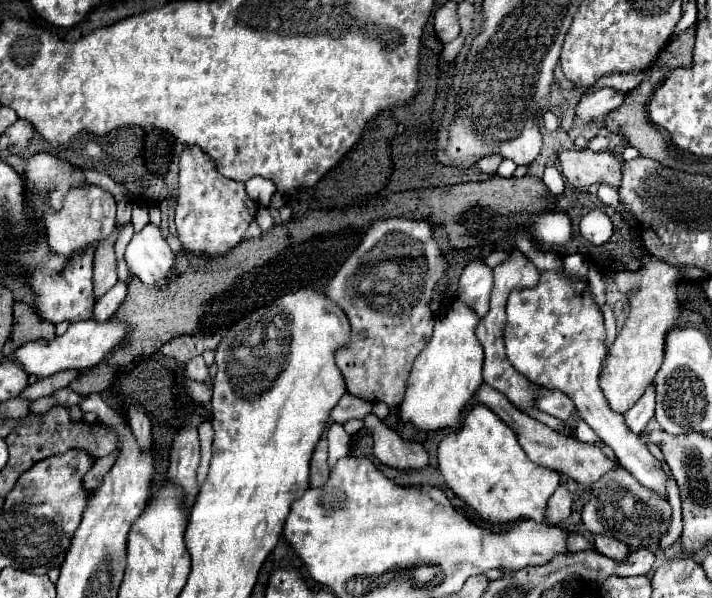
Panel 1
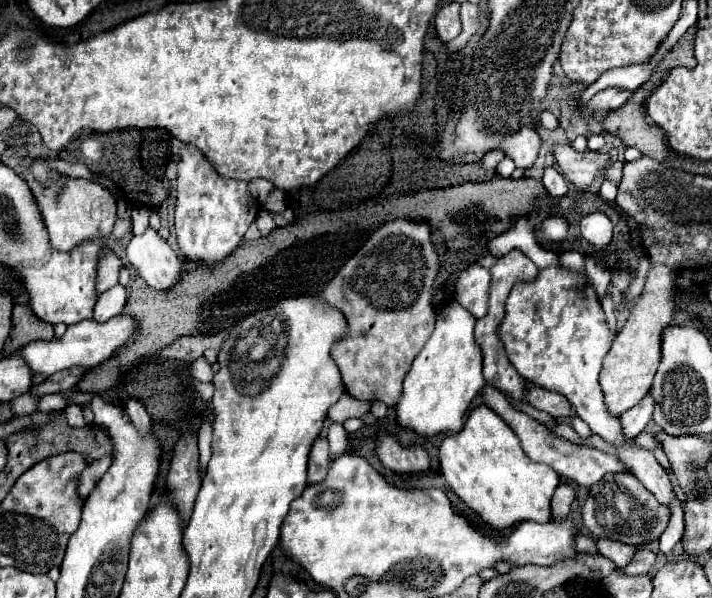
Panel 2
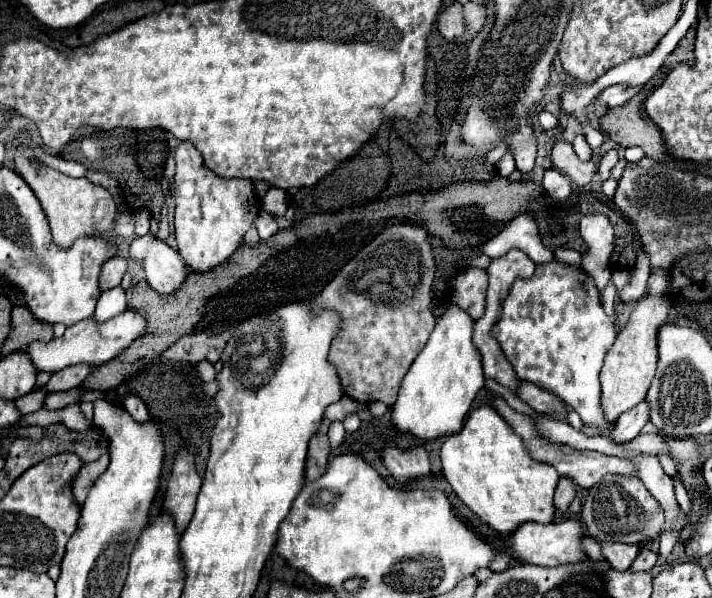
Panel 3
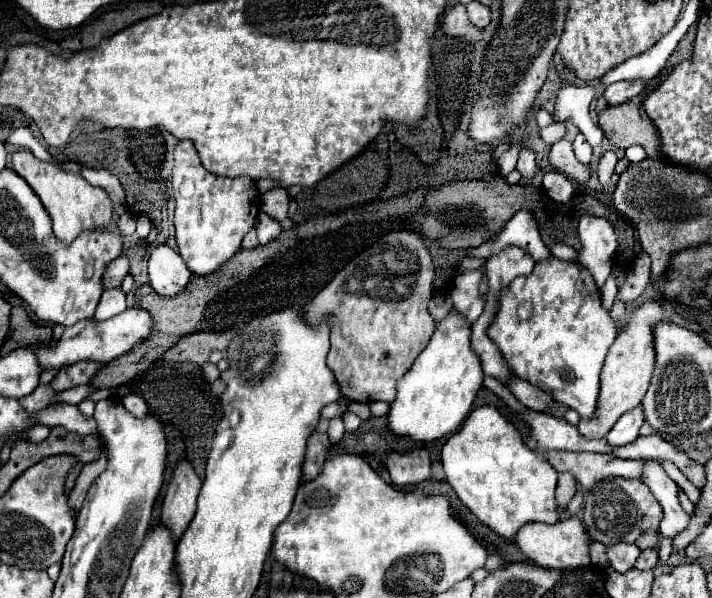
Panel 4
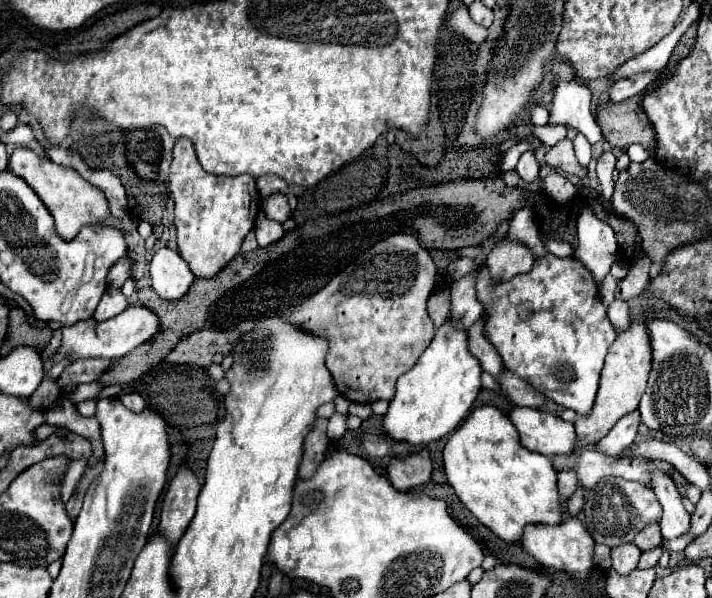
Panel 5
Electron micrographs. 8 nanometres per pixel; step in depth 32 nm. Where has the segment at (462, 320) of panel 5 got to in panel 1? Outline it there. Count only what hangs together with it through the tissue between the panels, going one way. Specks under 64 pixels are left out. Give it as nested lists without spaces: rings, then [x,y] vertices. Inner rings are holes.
[[[472,260],[458,282],[458,298],[470,306],[480,318],[488,312],[490,292],[492,292],[492,268],[484,266],[482,260]]]

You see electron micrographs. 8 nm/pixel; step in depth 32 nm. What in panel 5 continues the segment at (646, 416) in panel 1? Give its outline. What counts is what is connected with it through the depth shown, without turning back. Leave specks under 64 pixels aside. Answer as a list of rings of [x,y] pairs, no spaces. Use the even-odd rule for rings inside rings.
[[[638,410],[624,416],[598,444],[598,452],[604,456],[620,456],[636,438],[636,428],[640,424]]]

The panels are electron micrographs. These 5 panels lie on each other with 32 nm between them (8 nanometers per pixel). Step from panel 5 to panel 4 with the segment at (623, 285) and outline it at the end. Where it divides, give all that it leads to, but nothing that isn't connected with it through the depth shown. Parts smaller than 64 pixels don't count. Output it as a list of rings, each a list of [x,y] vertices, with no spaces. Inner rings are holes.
[[[642,252],[634,260],[634,264],[626,276],[626,282],[622,286],[618,286],[616,298],[622,302],[632,302],[646,290],[648,282],[650,282],[650,258]]]

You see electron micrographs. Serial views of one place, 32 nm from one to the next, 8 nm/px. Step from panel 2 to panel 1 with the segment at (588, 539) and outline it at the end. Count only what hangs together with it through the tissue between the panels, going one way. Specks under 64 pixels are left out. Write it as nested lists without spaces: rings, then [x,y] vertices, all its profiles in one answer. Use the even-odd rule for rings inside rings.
[[[572,532],[572,534],[568,534],[568,550],[570,550],[570,552],[594,550],[594,546],[592,546],[592,542],[590,542],[590,540],[586,540],[582,534]]]

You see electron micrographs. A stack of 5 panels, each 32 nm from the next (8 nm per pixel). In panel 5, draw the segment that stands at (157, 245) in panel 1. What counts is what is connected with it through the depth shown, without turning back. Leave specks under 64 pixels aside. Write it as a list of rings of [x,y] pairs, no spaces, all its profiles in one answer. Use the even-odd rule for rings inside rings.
[[[160,248],[158,254],[152,256],[150,274],[152,288],[164,300],[180,300],[194,282],[194,274],[188,268],[188,262],[170,248]]]

